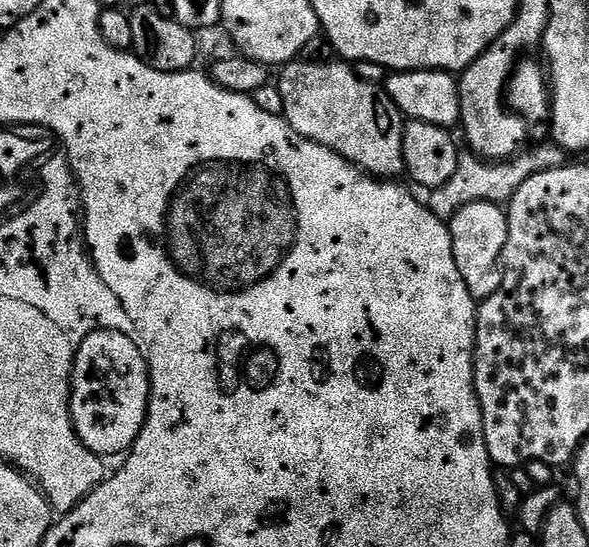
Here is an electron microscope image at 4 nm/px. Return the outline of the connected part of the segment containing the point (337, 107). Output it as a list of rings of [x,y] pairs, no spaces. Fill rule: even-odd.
[[[333,59],[330,65],[316,65],[313,61],[305,60],[290,61],[280,70],[281,78],[276,78],[275,81],[278,91],[283,95],[283,116],[289,126],[299,131],[299,135],[335,151],[371,177],[400,178],[405,173],[403,131],[406,118],[395,107],[392,99],[385,94],[384,88],[380,84],[372,85],[371,82],[357,77],[356,71],[353,70],[356,68],[352,64]]]

